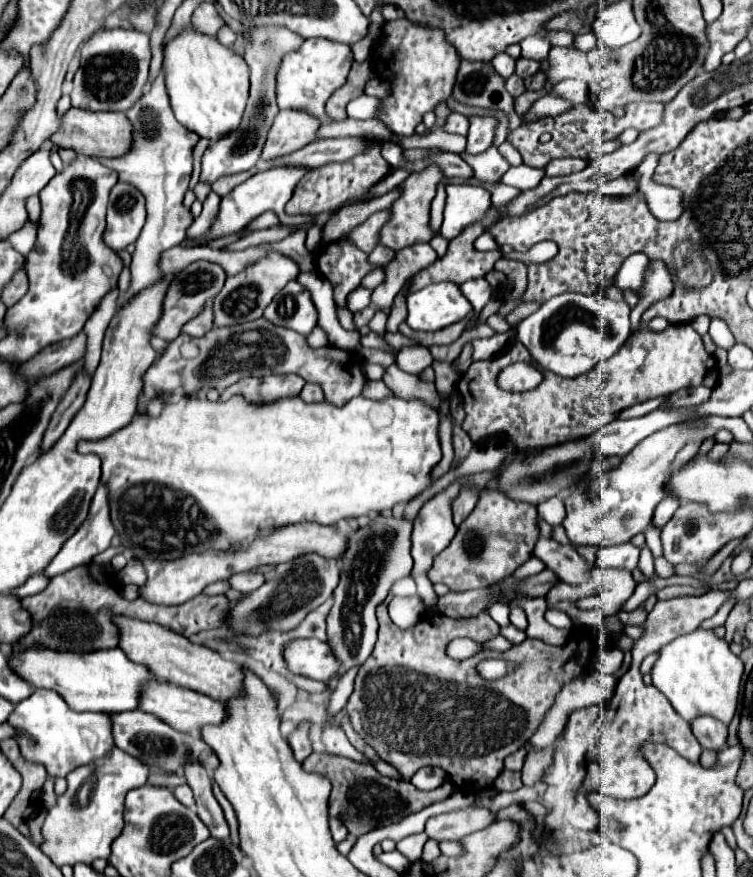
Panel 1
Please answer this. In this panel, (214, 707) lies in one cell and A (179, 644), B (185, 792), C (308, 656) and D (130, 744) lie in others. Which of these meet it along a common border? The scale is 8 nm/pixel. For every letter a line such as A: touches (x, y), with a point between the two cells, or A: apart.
A: touches (191, 689)
B: apart
C: apart
D: touches (167, 723)

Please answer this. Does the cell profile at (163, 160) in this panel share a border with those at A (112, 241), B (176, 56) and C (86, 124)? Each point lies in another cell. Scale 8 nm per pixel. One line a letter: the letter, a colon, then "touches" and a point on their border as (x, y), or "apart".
A: touches (145, 204)
B: touches (173, 111)
C: touches (130, 144)

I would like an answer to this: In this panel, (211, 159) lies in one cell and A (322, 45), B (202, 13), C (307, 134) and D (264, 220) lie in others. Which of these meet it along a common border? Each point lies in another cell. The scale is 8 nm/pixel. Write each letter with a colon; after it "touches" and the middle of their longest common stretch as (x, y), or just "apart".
A: touches (278, 70)
B: touches (219, 14)
C: touches (267, 135)
D: apart

